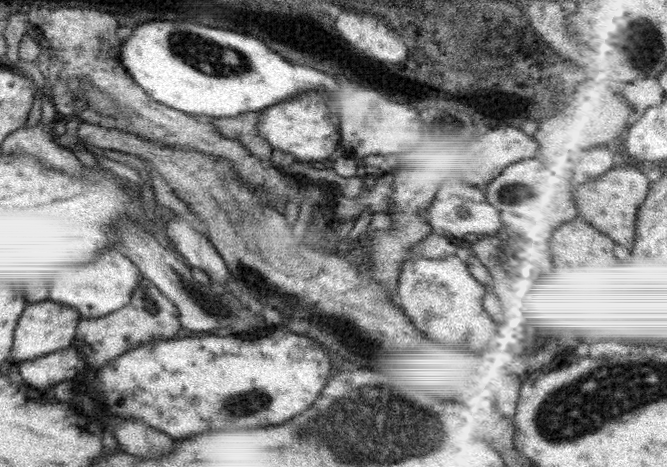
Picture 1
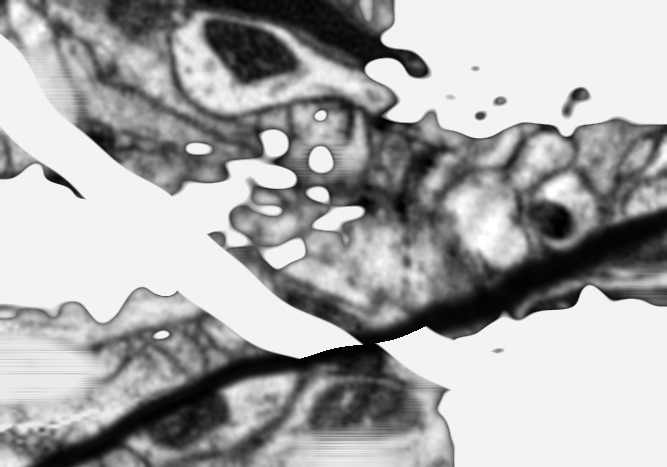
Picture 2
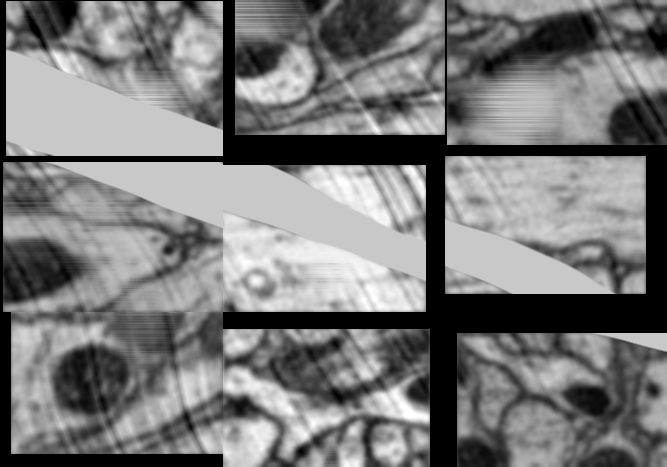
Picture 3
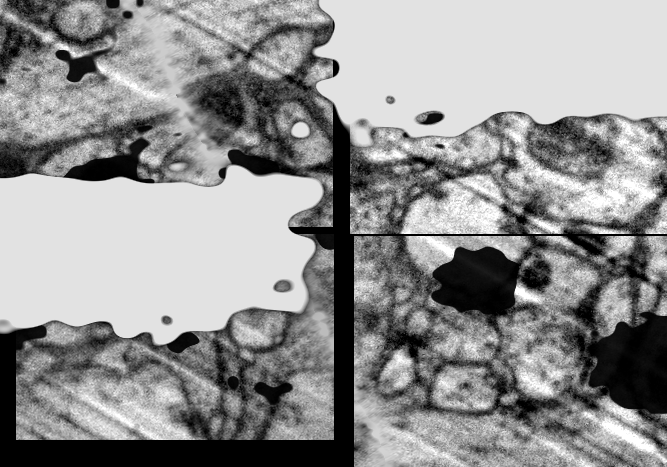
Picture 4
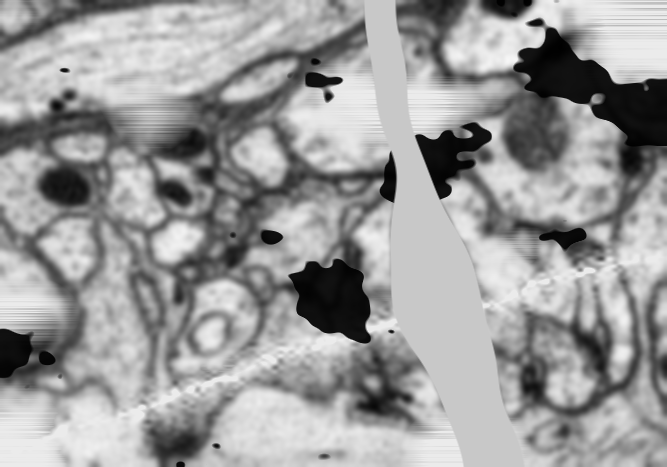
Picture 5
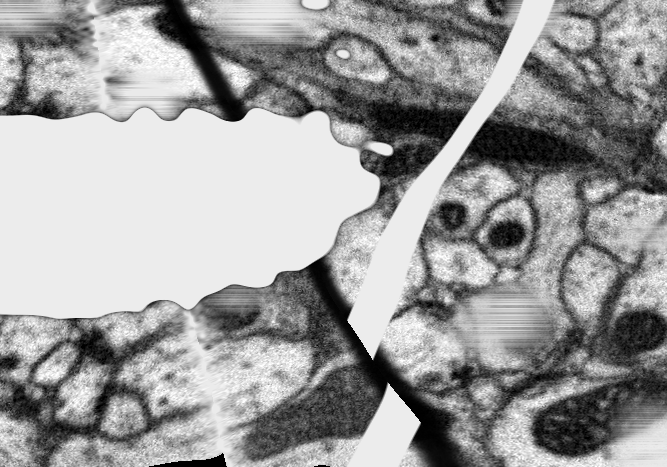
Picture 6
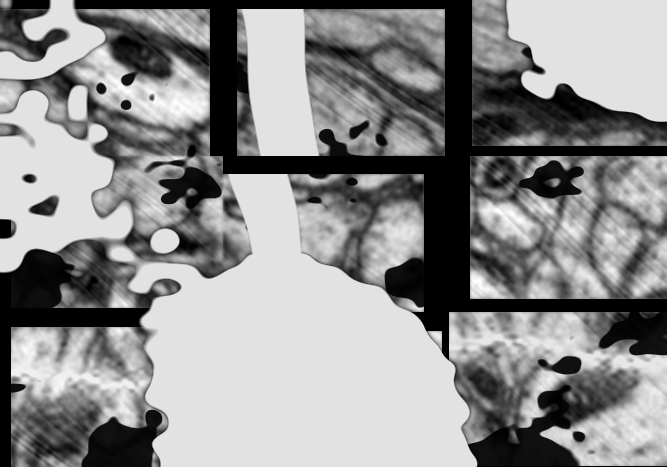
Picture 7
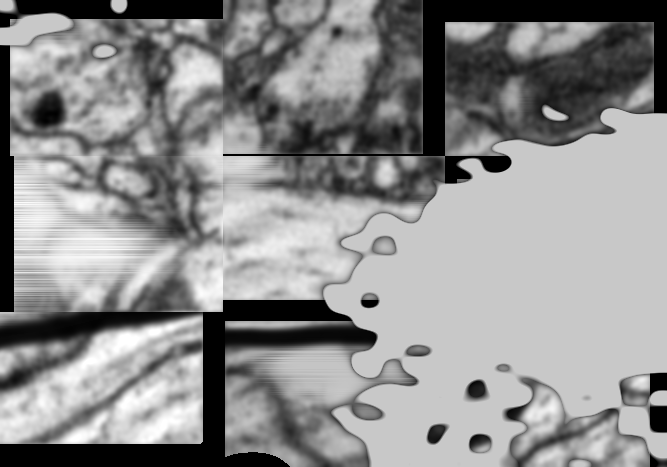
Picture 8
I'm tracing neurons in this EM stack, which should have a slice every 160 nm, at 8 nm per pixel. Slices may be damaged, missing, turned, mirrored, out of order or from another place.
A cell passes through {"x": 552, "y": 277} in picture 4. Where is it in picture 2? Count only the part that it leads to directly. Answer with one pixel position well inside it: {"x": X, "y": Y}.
{"x": 152, "y": 370}

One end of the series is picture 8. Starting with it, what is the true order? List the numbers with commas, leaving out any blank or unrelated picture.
8, 3, 2, 1, 6, 7, 5, 4

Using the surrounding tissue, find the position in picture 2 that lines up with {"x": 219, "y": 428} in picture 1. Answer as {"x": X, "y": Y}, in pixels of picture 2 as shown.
{"x": 171, "y": 439}

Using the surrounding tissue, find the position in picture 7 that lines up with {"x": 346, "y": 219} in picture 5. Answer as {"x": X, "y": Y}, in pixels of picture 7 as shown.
{"x": 242, "y": 242}

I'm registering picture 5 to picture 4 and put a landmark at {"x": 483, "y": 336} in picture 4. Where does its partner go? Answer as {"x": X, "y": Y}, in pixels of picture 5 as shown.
{"x": 511, "y": 338}

